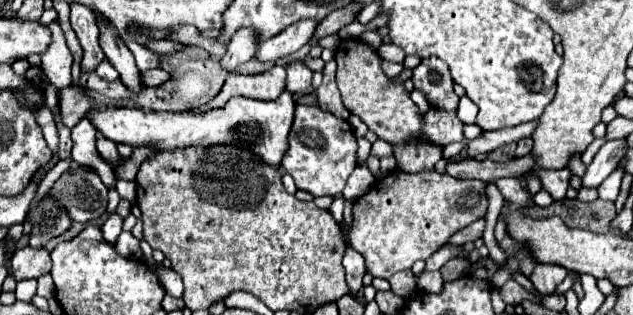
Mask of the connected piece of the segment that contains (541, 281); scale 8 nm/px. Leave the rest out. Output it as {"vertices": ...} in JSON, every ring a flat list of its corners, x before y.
{"vertices":[[538,264,536,270,530,274,530,280,540,294,554,294,566,274,568,270,558,264]]}

